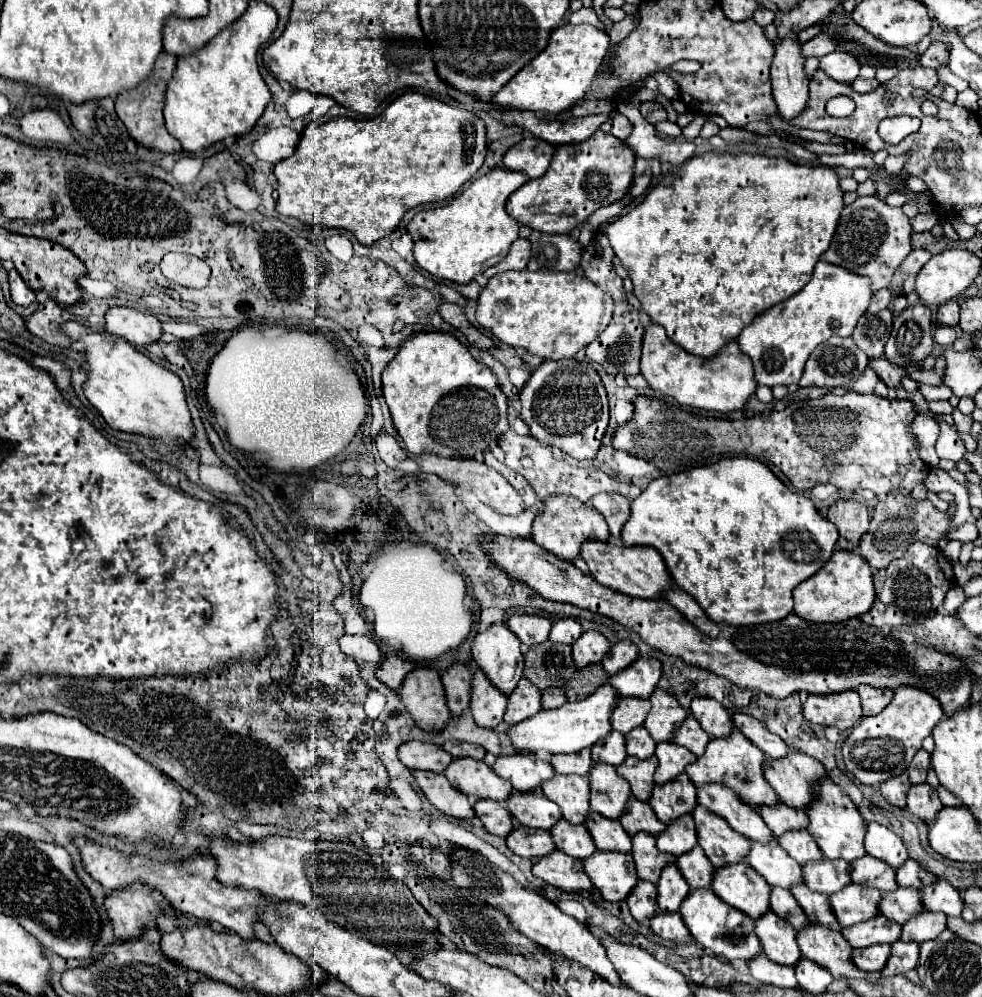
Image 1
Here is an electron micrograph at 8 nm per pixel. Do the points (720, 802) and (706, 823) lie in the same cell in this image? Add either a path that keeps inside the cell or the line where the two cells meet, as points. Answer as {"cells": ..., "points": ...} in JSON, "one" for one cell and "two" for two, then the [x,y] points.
{"cells":"two","points":[[698,803],[704,806],[708,813],[713,813],[716,814],[716,817],[723,818],[736,833],[743,835],[751,842]]}

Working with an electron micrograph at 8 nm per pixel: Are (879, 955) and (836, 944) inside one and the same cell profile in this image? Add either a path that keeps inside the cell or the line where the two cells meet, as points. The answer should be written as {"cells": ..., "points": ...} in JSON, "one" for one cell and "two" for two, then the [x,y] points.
{"cells":"two","points":[[854,949],[854,961],[855,964],[859,967],[859,970],[864,970],[867,972],[881,971]]}

